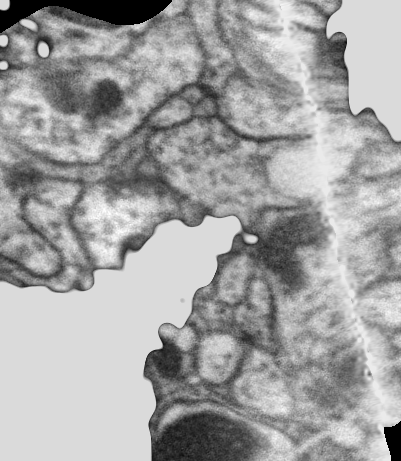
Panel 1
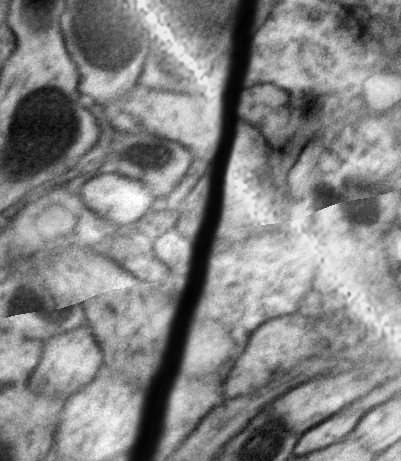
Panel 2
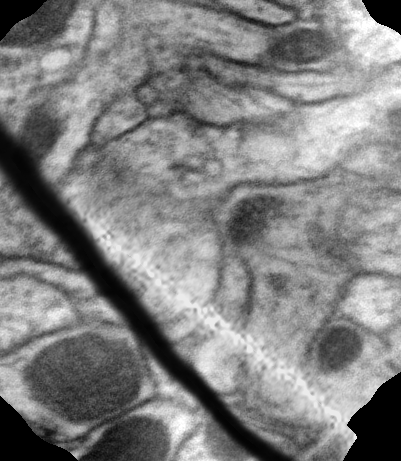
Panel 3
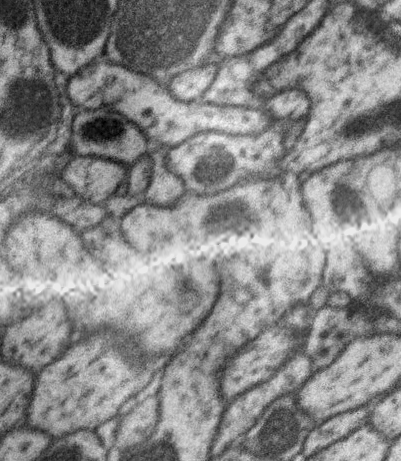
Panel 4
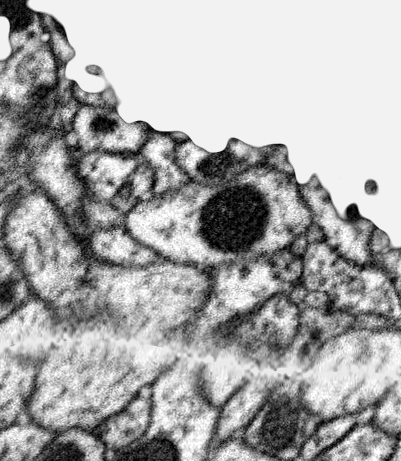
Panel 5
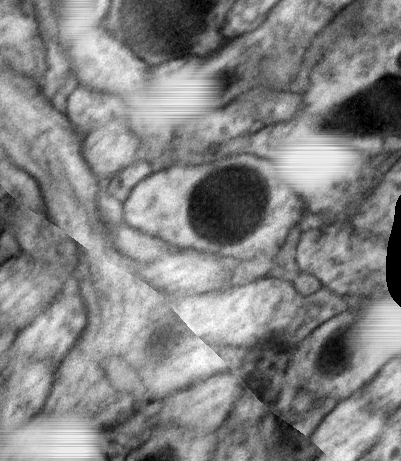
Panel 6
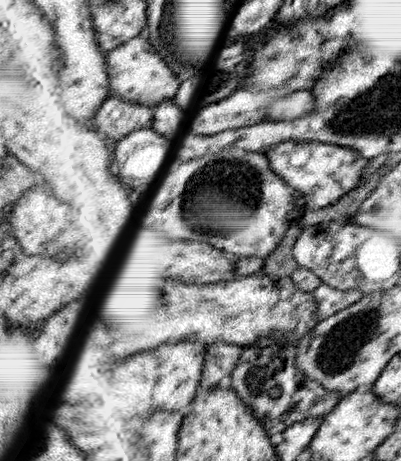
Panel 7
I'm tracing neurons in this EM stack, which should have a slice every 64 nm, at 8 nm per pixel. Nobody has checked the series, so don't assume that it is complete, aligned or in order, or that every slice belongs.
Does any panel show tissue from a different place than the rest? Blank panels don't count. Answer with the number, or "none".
none

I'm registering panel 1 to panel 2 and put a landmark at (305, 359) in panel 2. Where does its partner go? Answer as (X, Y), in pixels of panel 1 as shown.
(254, 87)

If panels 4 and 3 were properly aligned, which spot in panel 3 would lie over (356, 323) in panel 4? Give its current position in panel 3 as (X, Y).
(155, 66)

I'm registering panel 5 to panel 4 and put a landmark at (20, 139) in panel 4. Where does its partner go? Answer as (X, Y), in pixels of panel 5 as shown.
(24, 137)

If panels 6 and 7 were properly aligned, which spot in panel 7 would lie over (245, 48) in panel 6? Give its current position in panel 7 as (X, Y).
(248, 47)

